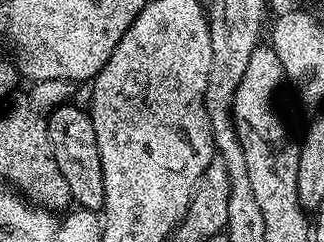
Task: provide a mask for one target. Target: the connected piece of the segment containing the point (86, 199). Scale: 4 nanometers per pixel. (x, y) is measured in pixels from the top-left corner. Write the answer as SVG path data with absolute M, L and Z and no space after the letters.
M68 101L48 112L47 122L51 149L55 149L55 162L59 164L59 173L63 173L67 180L67 189L71 189L72 202L80 210L100 212L105 205L103 161L99 161L99 145L95 141L95 129L88 111Z

